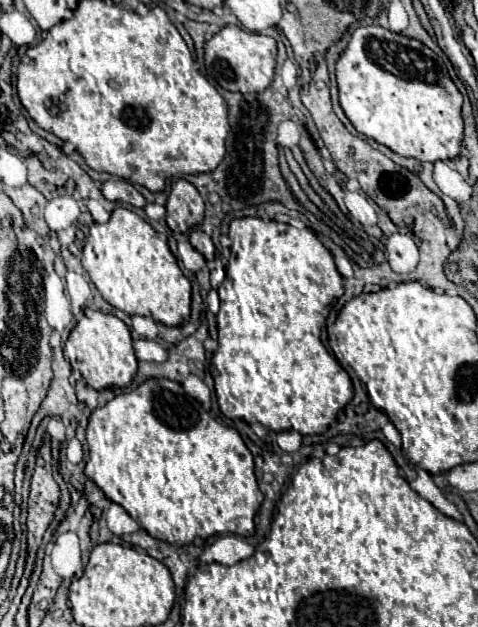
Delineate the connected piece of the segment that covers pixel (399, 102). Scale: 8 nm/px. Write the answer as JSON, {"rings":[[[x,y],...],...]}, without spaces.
{"rings":[[[358,26],[348,46],[342,50],[336,62],[336,80],[340,92],[340,106],[346,112],[352,126],[366,138],[376,140],[382,146],[388,146],[400,156],[410,156],[420,162],[436,162],[456,158],[462,146],[462,94],[454,86],[444,60],[434,54],[416,38],[396,34],[382,26]]]}

